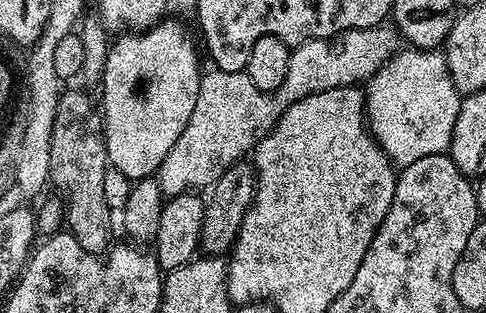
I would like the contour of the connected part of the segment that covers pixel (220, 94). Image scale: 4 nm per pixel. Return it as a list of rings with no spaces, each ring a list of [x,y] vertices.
[[[390,26],[356,28],[353,32],[344,32],[328,40],[309,40],[291,51],[288,78],[284,78],[284,86],[274,92],[260,90],[244,70],[207,71],[196,94],[196,110],[192,110],[192,118],[188,118],[184,134],[176,138],[176,146],[168,150],[168,158],[164,158],[156,173],[163,197],[202,190],[198,188],[209,189],[224,174],[224,170],[239,163],[246,151],[247,155],[272,131],[292,102],[300,102],[300,98],[308,98],[308,94],[349,88],[369,80],[393,58],[399,48],[400,37]]]

